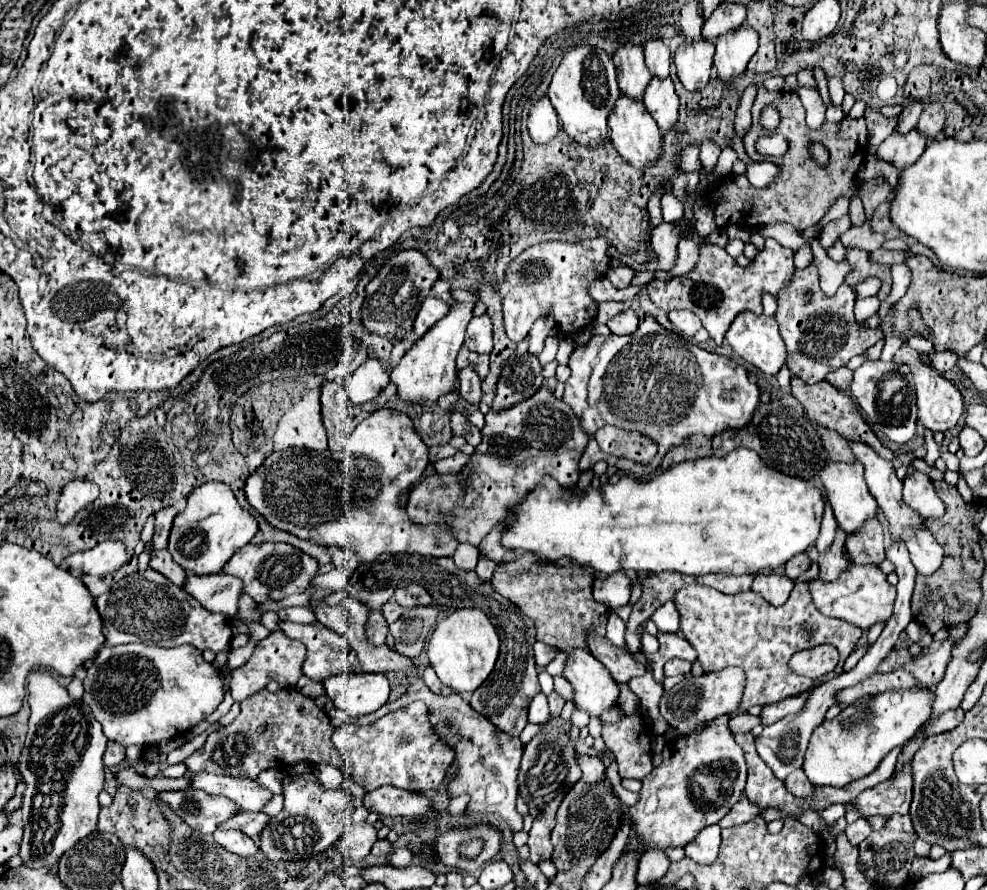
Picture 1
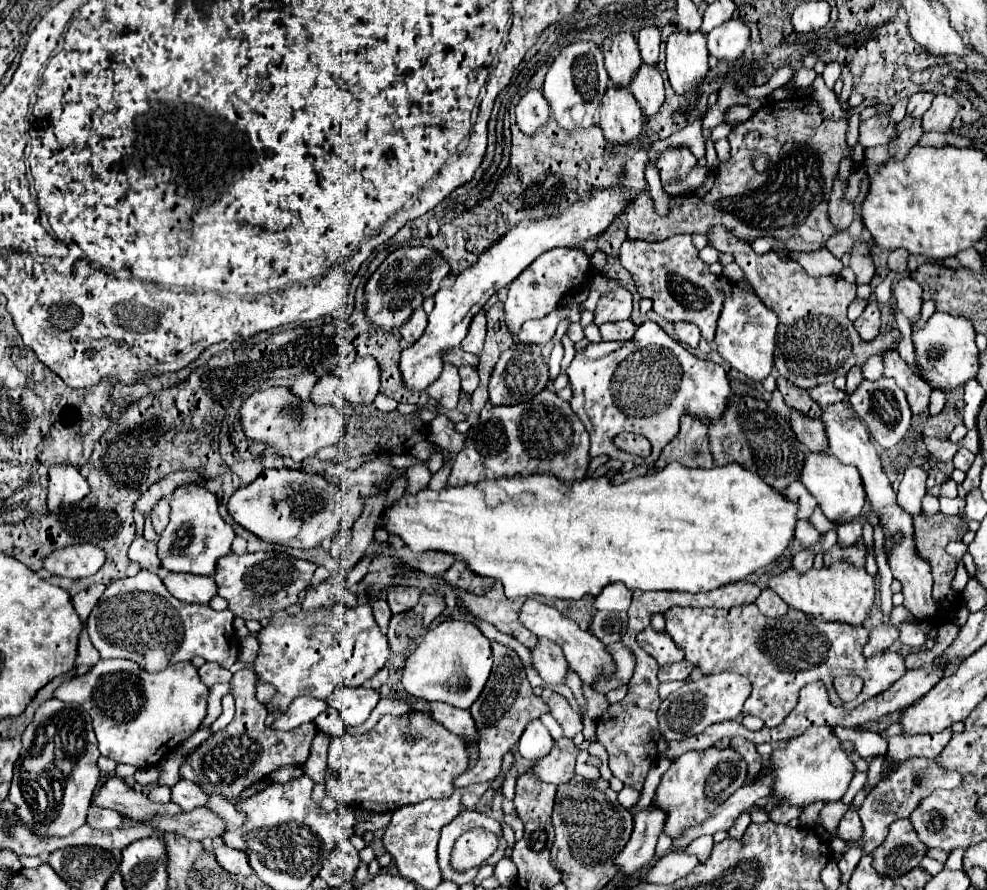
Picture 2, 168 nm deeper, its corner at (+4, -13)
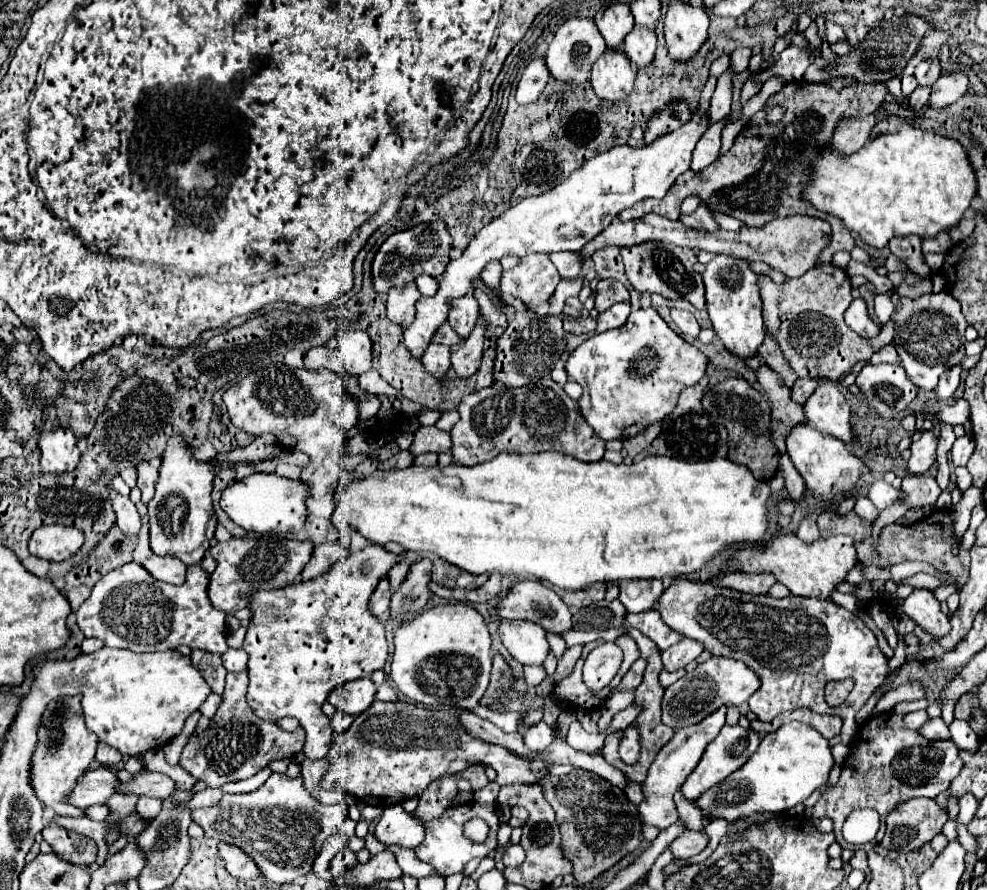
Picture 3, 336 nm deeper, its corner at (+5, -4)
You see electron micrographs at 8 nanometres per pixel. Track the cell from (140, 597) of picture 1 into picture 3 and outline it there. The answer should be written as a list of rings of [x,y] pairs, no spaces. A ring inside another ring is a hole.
[[[139,563],[121,565],[103,575],[91,595],[77,609],[77,625],[85,637],[97,637],[109,647],[121,647],[135,653],[167,651],[187,645],[207,653],[227,651],[227,625],[225,613],[213,609],[207,601],[209,575],[201,565],[187,567],[183,585],[169,585],[153,579]]]

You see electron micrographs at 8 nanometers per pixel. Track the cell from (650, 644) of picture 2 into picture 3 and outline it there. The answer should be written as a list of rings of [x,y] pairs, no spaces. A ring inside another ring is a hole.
[[[649,609],[643,613],[627,613],[623,619],[623,627],[637,627],[645,637],[649,637],[651,641],[655,641],[655,645],[665,651],[667,647],[675,645],[681,639],[681,633],[669,629],[661,617],[659,611]]]

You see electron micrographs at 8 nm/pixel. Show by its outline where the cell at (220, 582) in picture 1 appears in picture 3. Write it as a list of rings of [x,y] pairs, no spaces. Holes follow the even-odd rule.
[[[151,555],[149,559],[141,561],[141,565],[145,567],[147,573],[151,573],[159,581],[165,581],[165,583],[171,583],[171,585],[181,585],[185,581],[187,567],[177,557]]]

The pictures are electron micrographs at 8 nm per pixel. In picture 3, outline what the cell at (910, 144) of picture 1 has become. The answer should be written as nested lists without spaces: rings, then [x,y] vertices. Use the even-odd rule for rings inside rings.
[[[917,87],[909,97],[911,99],[911,109],[925,107],[925,103],[929,101],[929,95],[931,95],[931,87]]]

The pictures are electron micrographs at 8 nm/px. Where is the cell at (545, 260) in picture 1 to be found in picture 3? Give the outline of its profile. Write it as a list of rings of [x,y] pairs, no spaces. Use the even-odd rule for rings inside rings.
[[[527,255],[517,267],[501,273],[501,293],[509,293],[521,299],[525,305],[537,305],[547,301],[557,283],[561,281],[555,265],[547,255]]]

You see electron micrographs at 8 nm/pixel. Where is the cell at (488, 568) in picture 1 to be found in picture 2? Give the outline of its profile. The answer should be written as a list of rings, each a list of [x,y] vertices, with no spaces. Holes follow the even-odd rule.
[[[446,620],[430,630],[416,652],[406,660],[402,684],[408,694],[428,702],[440,700],[456,708],[470,708],[480,696],[492,670],[490,640],[472,622]]]

